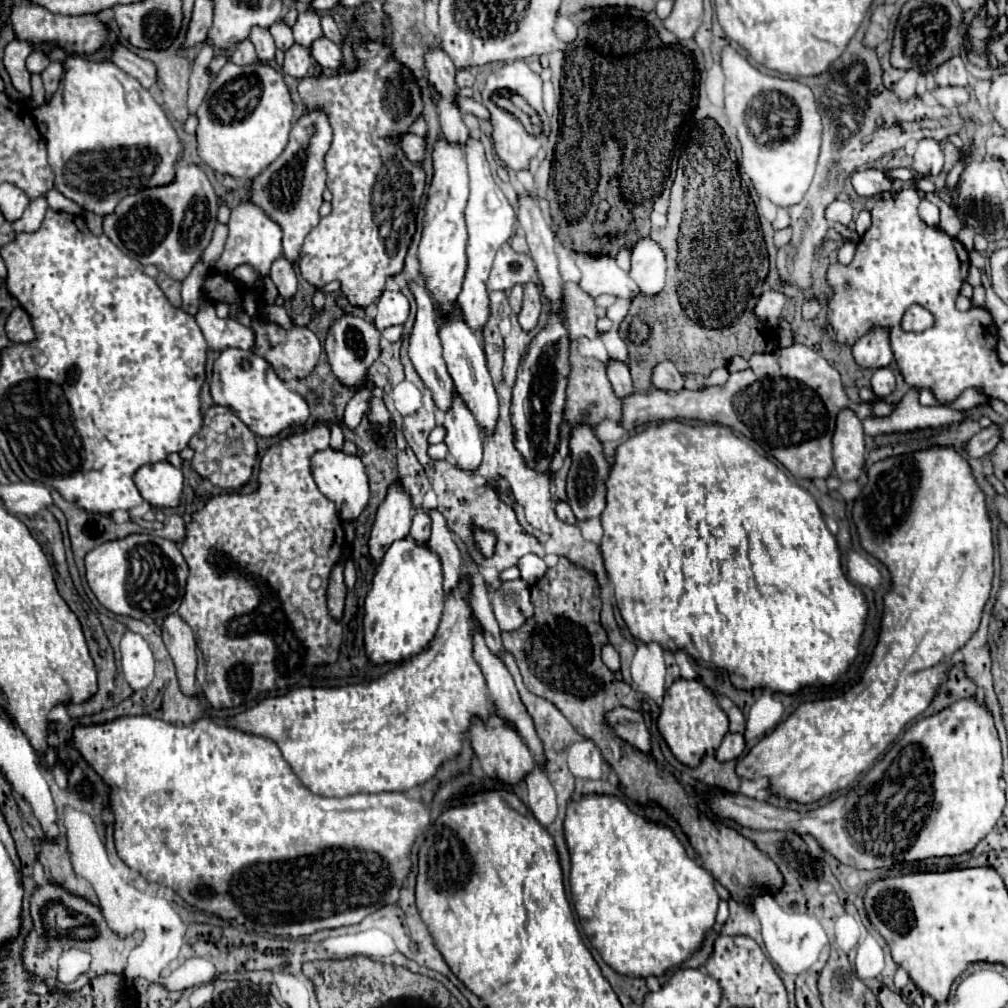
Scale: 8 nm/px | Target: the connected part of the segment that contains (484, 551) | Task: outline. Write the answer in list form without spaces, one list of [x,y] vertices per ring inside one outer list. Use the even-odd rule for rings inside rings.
[[[471,526],[473,530],[473,542],[475,542],[475,548],[481,552],[481,556],[489,558],[493,556],[495,552],[495,544],[497,544],[497,536],[493,536],[493,532],[485,532],[477,526]]]

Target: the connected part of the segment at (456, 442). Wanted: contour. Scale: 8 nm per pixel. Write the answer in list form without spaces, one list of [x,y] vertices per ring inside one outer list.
[[[457,392],[451,396],[451,406],[449,412],[445,412],[443,428],[447,432],[445,444],[449,454],[455,456],[457,466],[463,470],[475,470],[483,456],[483,434],[475,416],[469,412],[469,408],[465,408],[465,402],[461,396],[457,396]]]

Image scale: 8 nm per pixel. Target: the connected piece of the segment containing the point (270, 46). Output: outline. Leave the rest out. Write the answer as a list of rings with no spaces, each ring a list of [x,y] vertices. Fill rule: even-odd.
[[[253,28],[251,32],[251,42],[257,50],[257,60],[263,62],[263,64],[269,64],[275,60],[275,42],[273,42],[273,36],[269,34],[269,30],[263,30],[263,28]]]

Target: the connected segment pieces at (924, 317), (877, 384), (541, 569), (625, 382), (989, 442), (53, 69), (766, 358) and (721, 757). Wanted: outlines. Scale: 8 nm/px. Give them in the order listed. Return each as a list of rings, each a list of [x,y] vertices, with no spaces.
[[[913,304],[907,308],[907,312],[903,314],[901,320],[901,328],[909,332],[922,332],[926,327],[933,326],[933,316],[929,310],[925,310],[919,304]]]
[[[877,368],[873,372],[873,378],[871,378],[871,388],[873,392],[883,398],[883,396],[889,396],[893,390],[895,390],[895,376],[889,368]]]
[[[527,554],[519,560],[519,568],[521,568],[521,578],[527,582],[527,584],[537,584],[537,580],[545,574],[547,570],[547,564],[543,558],[535,556],[535,554]]]
[[[609,362],[607,364],[607,376],[613,384],[613,390],[617,394],[617,398],[625,398],[625,396],[631,396],[635,392],[635,386],[631,382],[631,374],[629,374],[629,368],[627,364],[623,362]]]
[[[993,424],[991,428],[983,428],[979,434],[975,434],[967,444],[965,450],[971,458],[981,458],[993,452],[993,448],[997,446],[997,442],[1001,440],[1001,428],[997,424]]]
[[[49,64],[49,66],[41,72],[43,86],[45,86],[45,92],[47,92],[47,100],[49,100],[49,96],[53,96],[53,92],[57,90],[57,84],[59,84],[59,80],[61,80],[61,74],[63,74],[63,64]]]
[[[753,354],[749,358],[749,368],[757,374],[773,374],[777,372],[777,356],[775,354]]]
[[[727,732],[721,746],[717,748],[717,760],[719,762],[727,762],[727,760],[735,760],[743,754],[745,750],[745,738],[743,734],[735,734],[735,732]]]

